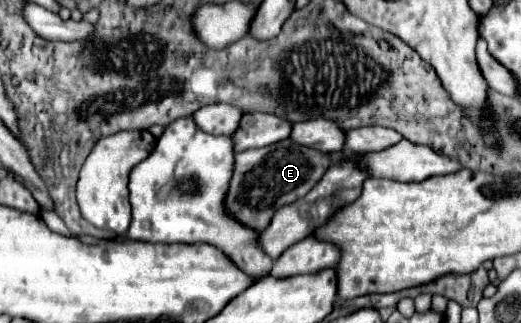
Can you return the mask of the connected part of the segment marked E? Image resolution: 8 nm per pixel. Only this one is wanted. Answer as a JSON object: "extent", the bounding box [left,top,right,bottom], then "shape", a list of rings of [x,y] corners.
{"extent":[223,139,329,231],"shape":[[[289,139],[263,149],[249,149],[237,153],[233,177],[229,181],[229,189],[223,201],[225,211],[241,225],[255,231],[263,231],[279,207],[293,203],[305,193],[309,193],[327,169],[329,167],[327,163],[323,163],[321,151],[315,151],[311,147],[299,147]]]}

